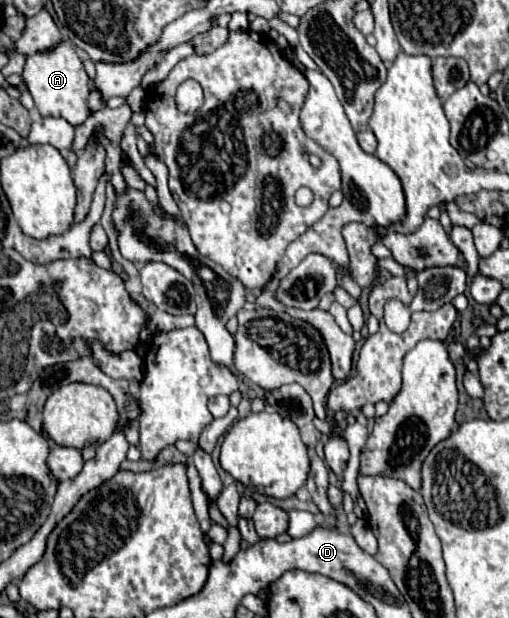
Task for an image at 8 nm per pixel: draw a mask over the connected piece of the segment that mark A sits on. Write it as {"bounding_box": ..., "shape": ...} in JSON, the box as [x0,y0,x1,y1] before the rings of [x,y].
{"bounding_box":[21,40,91,126],"shape":[[[61,40],[57,46],[49,50],[41,50],[31,56],[25,56],[25,68],[21,78],[27,90],[31,92],[41,116],[59,116],[73,126],[79,126],[89,116],[87,96],[89,96],[91,78],[87,76],[75,48],[67,40]]]}

